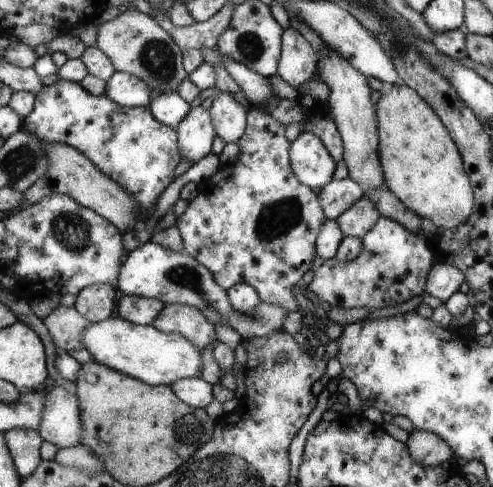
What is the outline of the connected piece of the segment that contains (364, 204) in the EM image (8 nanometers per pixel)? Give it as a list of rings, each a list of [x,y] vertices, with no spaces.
[[[365,197],[360,198],[335,220],[345,237],[362,239],[381,220],[376,205],[371,204]]]

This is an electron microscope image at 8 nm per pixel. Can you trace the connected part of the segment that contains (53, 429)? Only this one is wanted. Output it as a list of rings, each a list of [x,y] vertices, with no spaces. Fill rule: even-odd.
[[[58,385],[48,390],[41,424],[37,429],[40,437],[58,449],[64,449],[81,444],[83,431],[77,394],[72,394]]]

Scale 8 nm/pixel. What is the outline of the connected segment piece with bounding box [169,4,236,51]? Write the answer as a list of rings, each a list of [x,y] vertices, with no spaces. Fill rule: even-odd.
[[[225,4],[225,7],[208,21],[199,21],[186,27],[174,25],[169,36],[184,51],[216,49],[218,38],[230,27],[235,6]]]

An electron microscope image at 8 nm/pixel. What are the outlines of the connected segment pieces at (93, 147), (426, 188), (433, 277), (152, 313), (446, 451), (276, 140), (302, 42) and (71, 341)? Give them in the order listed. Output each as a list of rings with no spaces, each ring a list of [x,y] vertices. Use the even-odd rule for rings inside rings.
[[[59,80],[47,86],[35,96],[32,112],[23,120],[23,126],[40,141],[48,145],[69,145],[94,162],[98,169],[109,175],[130,193],[145,208],[145,220],[149,220],[155,210],[154,202],[160,192],[170,186],[174,178],[174,168],[180,164],[180,146],[177,144],[176,130],[162,125],[148,108],[123,108],[105,95],[95,96],[87,92],[79,83]]]
[[[408,85],[387,86],[378,100],[378,154],[385,186],[408,211],[452,229],[472,214],[473,191],[456,144],[440,115]]]
[[[435,263],[425,283],[425,293],[446,303],[464,282],[464,274],[454,266]]]
[[[118,295],[118,316],[136,325],[152,325],[164,312],[166,305],[160,300]]]
[[[415,429],[407,442],[409,454],[423,468],[440,467],[444,462],[451,462],[453,453],[450,446],[440,436]]]
[[[251,107],[248,126],[236,142],[240,147],[238,160],[220,166],[216,174],[198,185],[196,192],[188,198],[188,209],[177,218],[175,226],[181,235],[184,252],[200,261],[226,290],[245,283],[256,290],[262,301],[295,312],[299,306],[290,290],[312,266],[314,254],[317,254],[314,252],[316,236],[320,235],[320,228],[328,219],[319,197],[297,180],[289,164],[289,143],[285,133],[286,127],[266,109]]]
[[[292,27],[286,28],[281,44],[281,57],[277,68],[278,78],[282,78],[286,84],[299,89],[302,84],[314,79],[317,74],[319,64],[319,54],[314,52],[308,40]]]
[[[59,305],[42,321],[58,349],[68,353],[84,348],[81,333],[91,323],[76,309]]]

